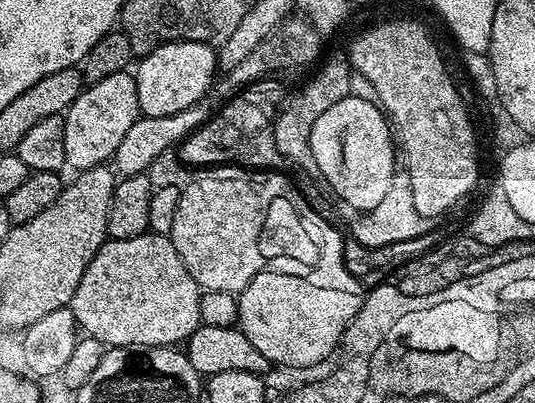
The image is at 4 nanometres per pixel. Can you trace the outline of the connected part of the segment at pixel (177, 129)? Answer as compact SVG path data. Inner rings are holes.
M292 16L281 23L264 42L245 56L236 68L229 70L219 81L211 87L201 101L185 108L185 112L173 112L173 116L140 116L125 132L121 144L117 144L117 152L113 159L113 166L122 177L128 178L134 174L147 174L150 166L166 152L167 149L178 147L188 134L210 121L227 100L237 92L254 85L258 81L271 76L279 76L282 70L291 70L294 66L316 65L315 57L319 54L320 35L306 17Z

